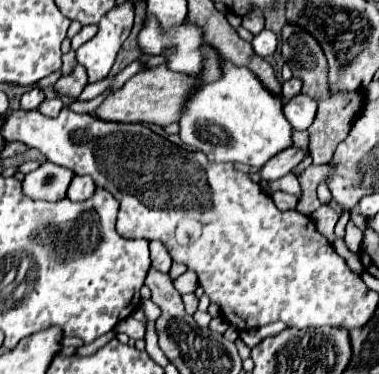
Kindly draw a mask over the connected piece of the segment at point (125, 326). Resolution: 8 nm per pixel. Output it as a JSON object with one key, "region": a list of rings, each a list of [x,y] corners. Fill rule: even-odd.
{"region":[[[128,316],[126,320],[122,320],[122,322],[118,322],[114,326],[114,332],[126,332],[130,338],[140,340],[140,338],[144,338],[146,328],[142,328],[142,324],[138,324],[138,320],[134,320],[132,316]]]}

